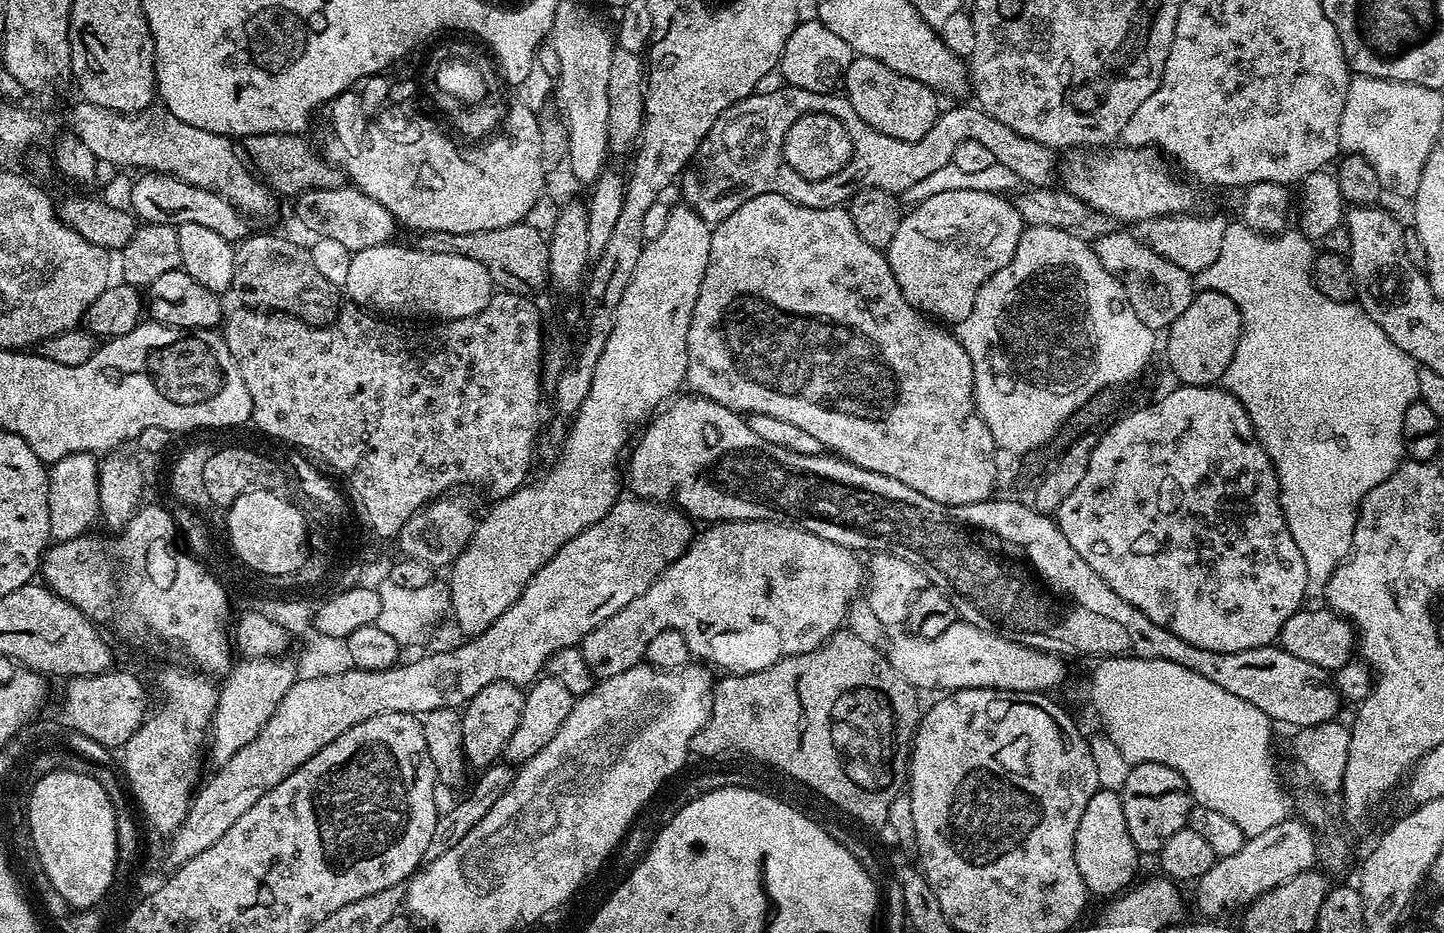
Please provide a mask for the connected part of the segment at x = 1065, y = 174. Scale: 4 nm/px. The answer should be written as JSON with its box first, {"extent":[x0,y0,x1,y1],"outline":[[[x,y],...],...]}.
{"extent":[1062,146,1192,222],"outline":[[[1104,146],[1099,150],[1072,150],[1068,161],[1062,164],[1062,187],[1094,210],[1111,216],[1113,221],[1144,220],[1151,222],[1159,216],[1176,216],[1179,212],[1192,212],[1192,192],[1168,169],[1169,161],[1154,148]]]}

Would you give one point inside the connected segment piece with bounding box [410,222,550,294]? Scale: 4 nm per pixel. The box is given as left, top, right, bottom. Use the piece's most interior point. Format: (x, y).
(516, 257)

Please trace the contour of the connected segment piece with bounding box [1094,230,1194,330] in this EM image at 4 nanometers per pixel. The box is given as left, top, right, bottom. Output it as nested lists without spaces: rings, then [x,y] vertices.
[[[1113,230],[1100,237],[1094,244],[1096,253],[1106,270],[1126,290],[1126,298],[1130,306],[1134,306],[1134,314],[1146,326],[1153,330],[1167,330],[1178,318],[1178,314],[1186,311],[1194,295],[1192,288],[1193,273],[1174,266],[1174,262],[1166,262],[1162,254],[1158,254],[1143,239],[1131,236],[1128,232]]]

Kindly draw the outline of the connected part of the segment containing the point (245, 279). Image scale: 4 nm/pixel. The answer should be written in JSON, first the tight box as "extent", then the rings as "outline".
{"extent":[231,235,342,326],"outline":[[[249,235],[235,245],[234,278],[231,295],[236,295],[246,308],[284,312],[307,324],[323,326],[332,323],[342,307],[342,296],[320,273],[312,256],[300,244],[284,236]]]}

